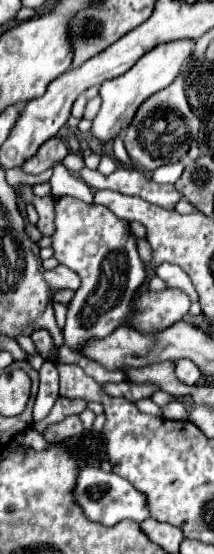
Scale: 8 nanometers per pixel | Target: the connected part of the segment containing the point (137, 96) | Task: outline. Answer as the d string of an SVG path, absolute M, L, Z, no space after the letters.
M176 41L176 43L168 43L168 45L164 43L164 45L148 51L148 55L138 59L138 63L130 71L126 71L124 75L104 81L102 87L100 87L102 107L100 107L98 115L92 119L90 133L100 141L112 141L114 137L122 135L126 131L126 127L132 123L138 107L150 95L162 91L164 87L168 87L178 77L186 59L190 57L192 49L194 49L194 41Z

